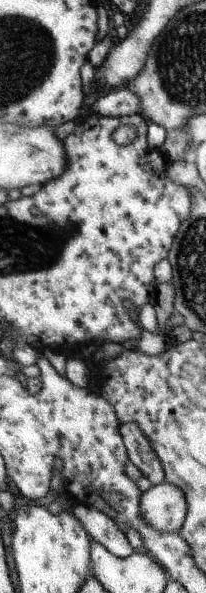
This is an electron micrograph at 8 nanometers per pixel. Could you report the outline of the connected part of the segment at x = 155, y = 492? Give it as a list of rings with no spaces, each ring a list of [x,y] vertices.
[[[163,481],[141,492],[138,509],[141,518],[156,532],[179,532],[186,513],[186,502],[177,487]]]

